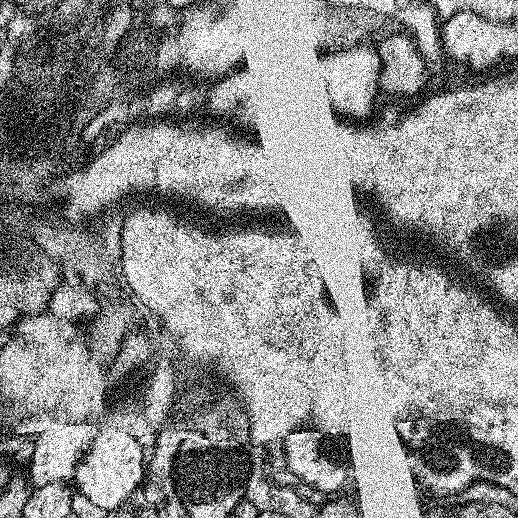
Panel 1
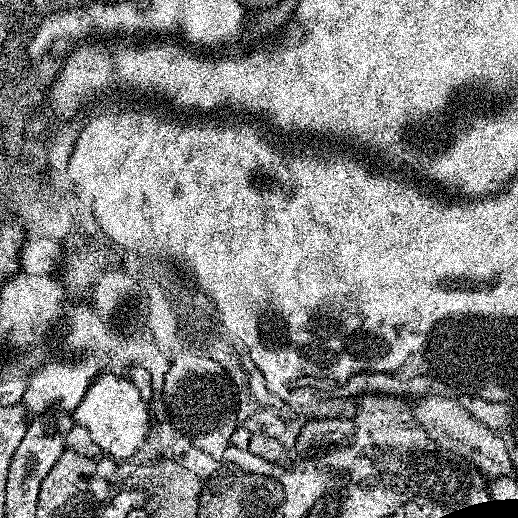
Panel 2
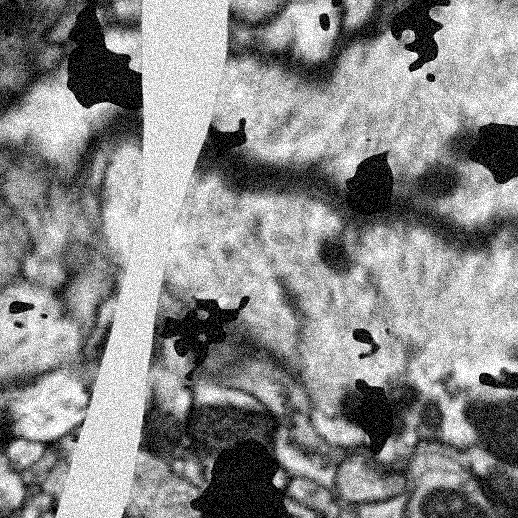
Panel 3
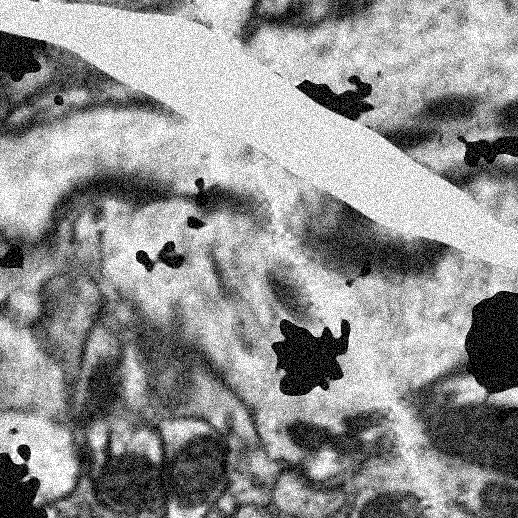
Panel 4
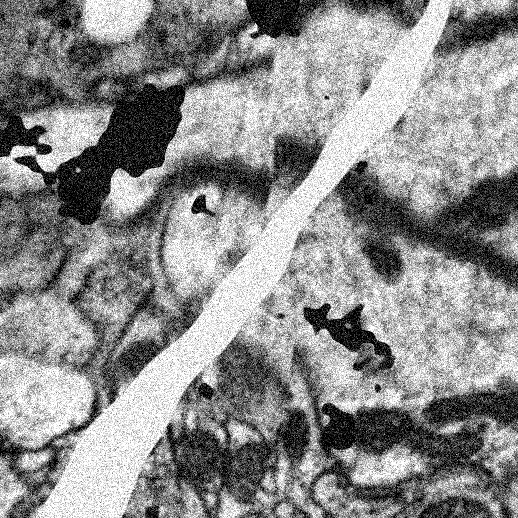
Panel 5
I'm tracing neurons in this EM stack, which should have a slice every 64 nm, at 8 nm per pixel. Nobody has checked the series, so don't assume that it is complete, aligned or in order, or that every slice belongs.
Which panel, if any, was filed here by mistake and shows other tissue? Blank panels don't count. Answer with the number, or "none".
none

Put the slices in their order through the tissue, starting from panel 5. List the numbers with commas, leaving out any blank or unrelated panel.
5, 4, 3, 1, 2

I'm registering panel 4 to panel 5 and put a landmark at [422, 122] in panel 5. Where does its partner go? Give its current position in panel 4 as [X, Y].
[330, 78]

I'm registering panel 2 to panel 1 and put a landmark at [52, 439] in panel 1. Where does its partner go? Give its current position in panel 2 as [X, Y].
[37, 379]

